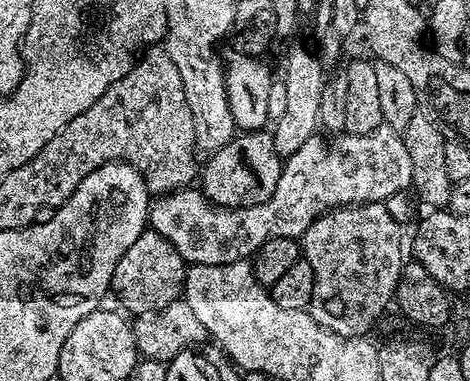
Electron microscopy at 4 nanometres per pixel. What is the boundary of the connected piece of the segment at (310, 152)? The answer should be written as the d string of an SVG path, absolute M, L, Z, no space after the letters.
M382 125L377 131L366 135L341 133L334 143L325 144L321 137L303 141L295 153L284 160L279 185L275 193L259 205L250 207L218 207L197 189L170 191L154 198L149 205L148 226L159 233L184 257L189 265L227 265L240 259L256 256L259 248L275 237L300 240L307 229L321 215L334 211L336 207L351 207L358 203L385 203L400 191L409 191L411 177L411 153L407 153L404 138L393 128Z

